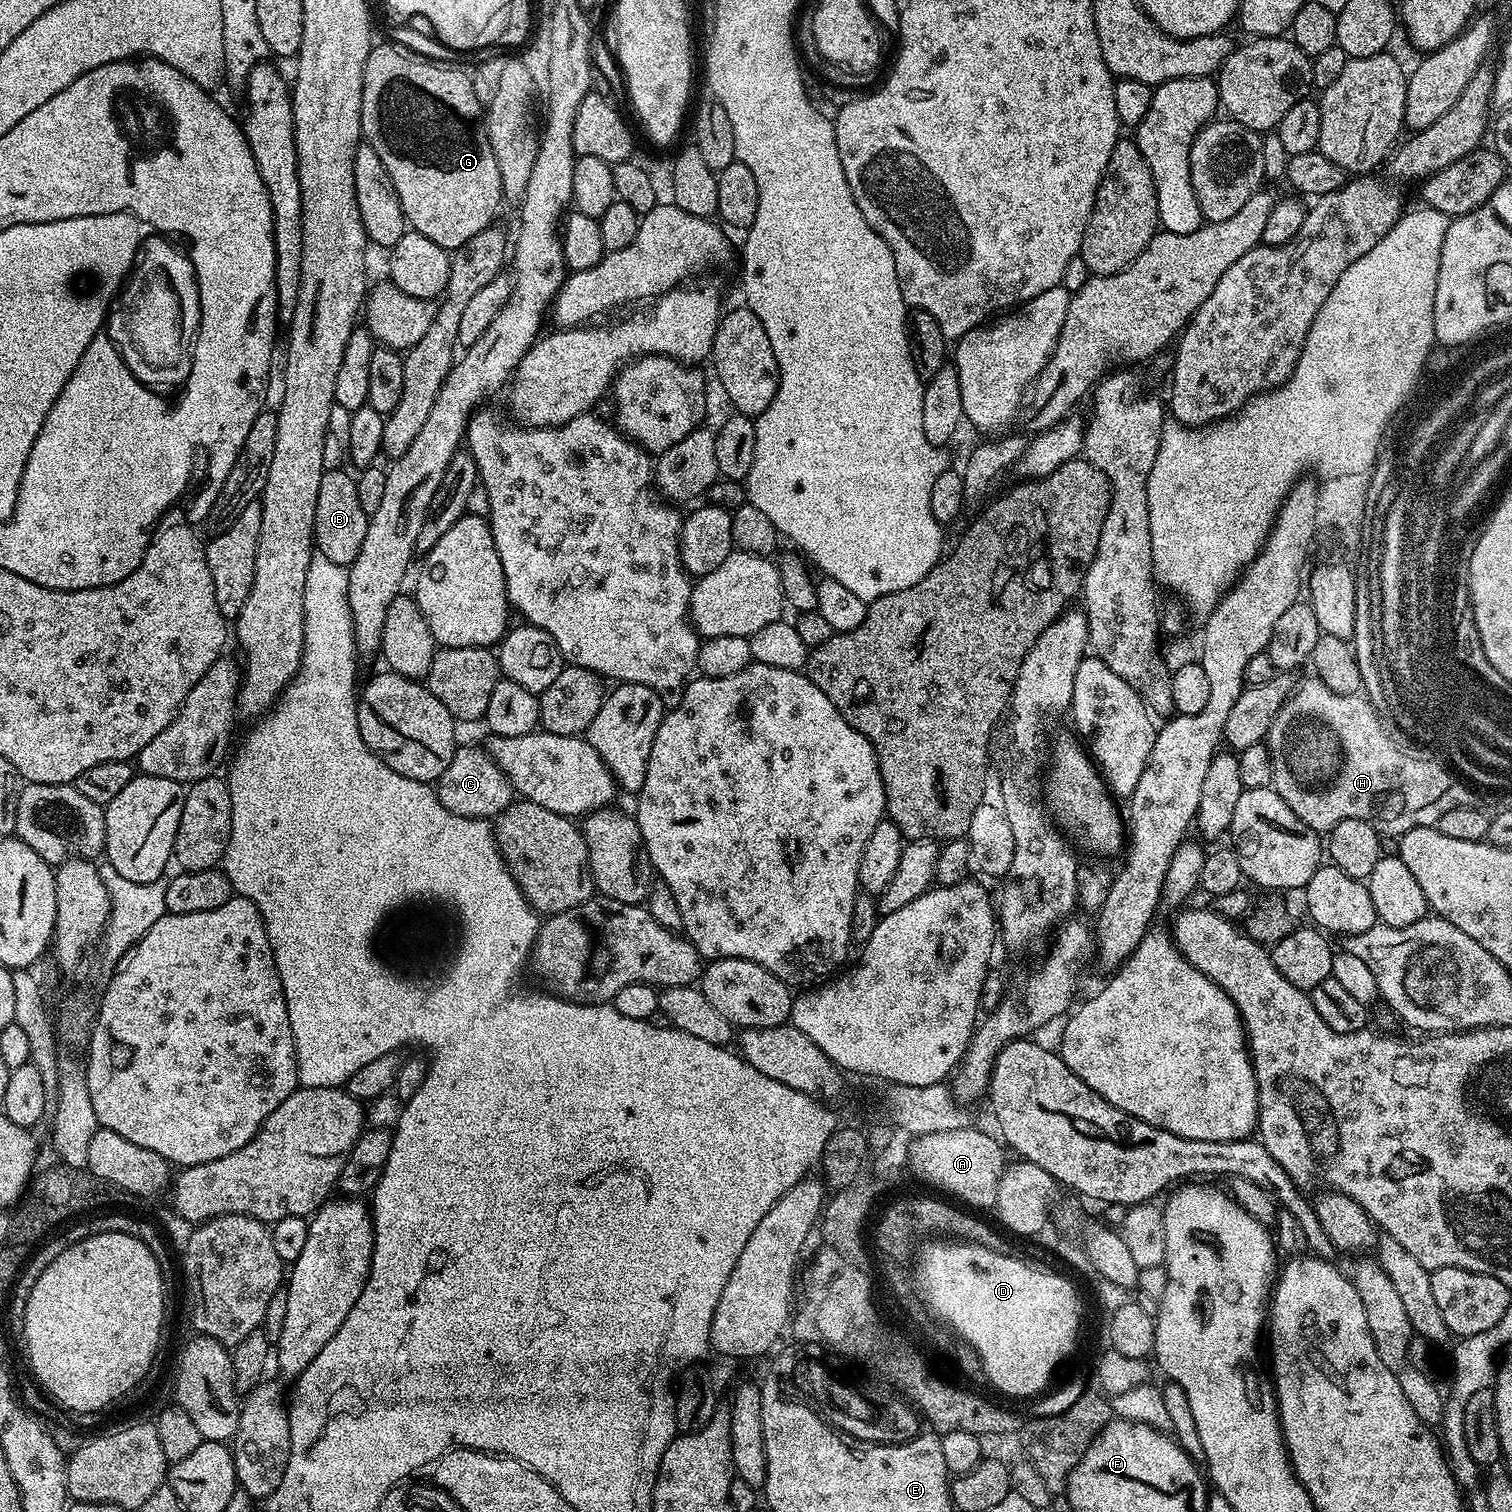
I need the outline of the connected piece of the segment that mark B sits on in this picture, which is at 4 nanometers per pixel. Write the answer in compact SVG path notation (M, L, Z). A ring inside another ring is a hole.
M329 468L322 474L322 482L318 485L318 506L314 506L314 548L319 555L330 558L330 562L338 562L345 566L358 558L358 550L362 550L362 542L366 539L368 513L362 510L358 502L357 477L344 468Z

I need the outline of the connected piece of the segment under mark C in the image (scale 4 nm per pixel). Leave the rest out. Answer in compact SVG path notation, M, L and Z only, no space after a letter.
M457 747L454 758L450 758L450 766L442 770L434 787L438 802L442 802L446 810L466 818L478 818L479 820L495 818L514 802L512 783L508 781L504 771L492 761L491 756L483 747Z

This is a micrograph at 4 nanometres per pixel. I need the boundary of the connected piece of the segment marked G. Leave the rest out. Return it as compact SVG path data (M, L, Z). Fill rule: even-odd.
M377 43L366 58L360 131L374 154L382 158L411 231L438 242L438 246L455 250L470 242L474 234L493 227L492 219L505 203L502 174L485 128L485 112L468 72L448 68L452 66L428 59L404 45L387 43Z

